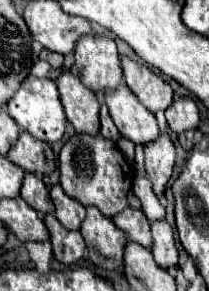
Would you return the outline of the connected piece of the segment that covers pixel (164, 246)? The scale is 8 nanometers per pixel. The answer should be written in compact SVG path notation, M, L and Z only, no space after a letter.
M165 220L151 222L151 234L153 234L153 246L151 252L155 256L155 262L163 268L171 268L177 264L177 246L173 238L173 228Z

